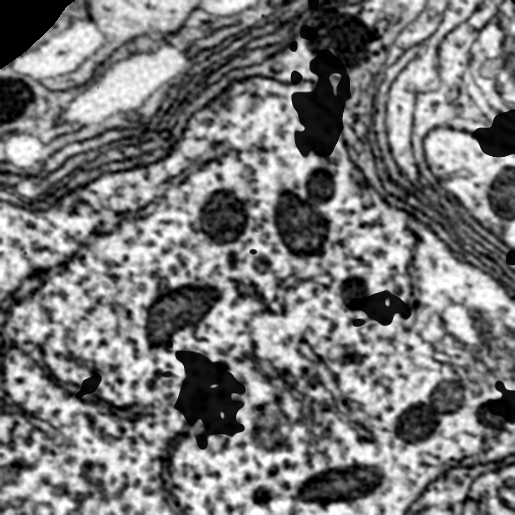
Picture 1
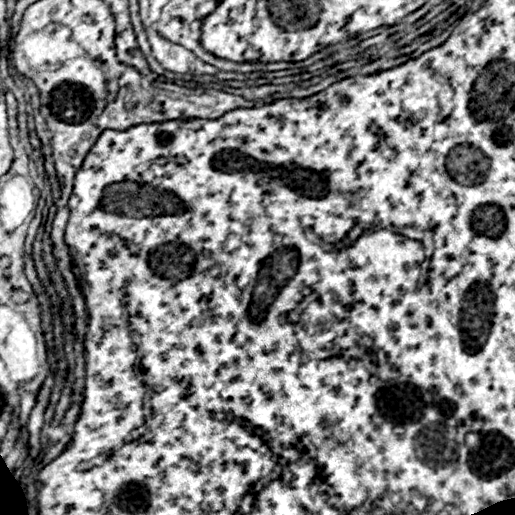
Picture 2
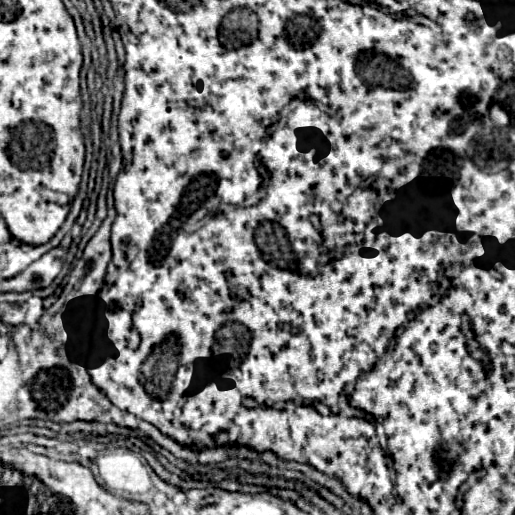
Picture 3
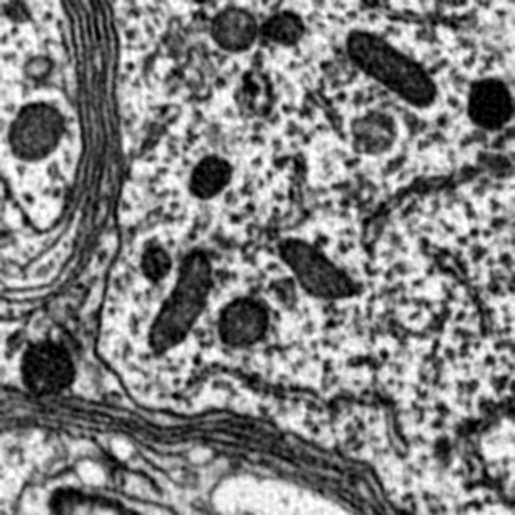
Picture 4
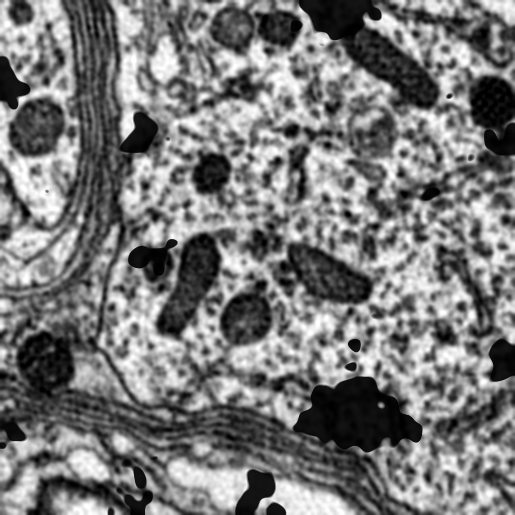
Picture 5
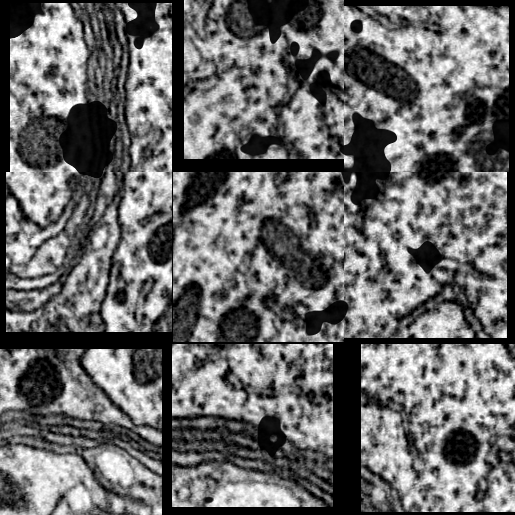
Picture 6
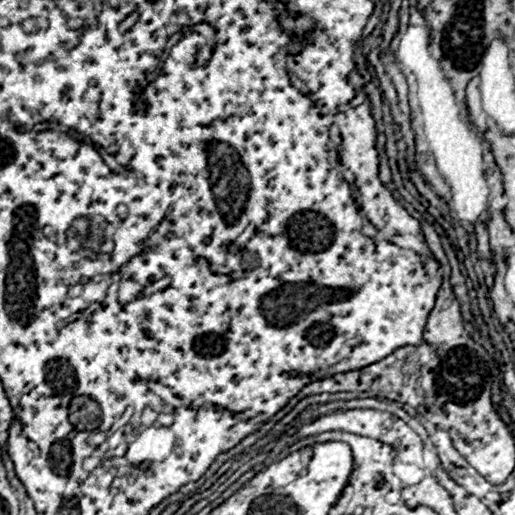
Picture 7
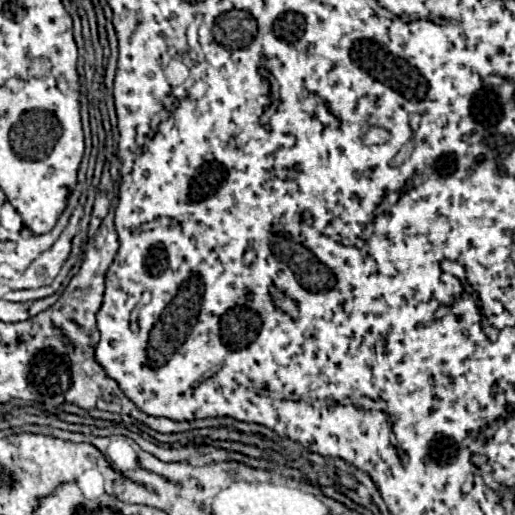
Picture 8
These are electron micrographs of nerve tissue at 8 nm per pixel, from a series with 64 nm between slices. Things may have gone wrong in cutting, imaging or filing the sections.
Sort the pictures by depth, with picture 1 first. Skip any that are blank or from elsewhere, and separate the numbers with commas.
1, 7, 5, 4, 8, 6, 2, 3

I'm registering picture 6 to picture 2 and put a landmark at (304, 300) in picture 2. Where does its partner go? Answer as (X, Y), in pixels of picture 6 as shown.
(314, 225)

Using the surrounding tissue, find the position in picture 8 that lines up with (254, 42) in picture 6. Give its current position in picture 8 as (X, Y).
(243, 55)

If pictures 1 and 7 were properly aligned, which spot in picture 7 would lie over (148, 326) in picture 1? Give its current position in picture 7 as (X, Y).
(212, 136)

